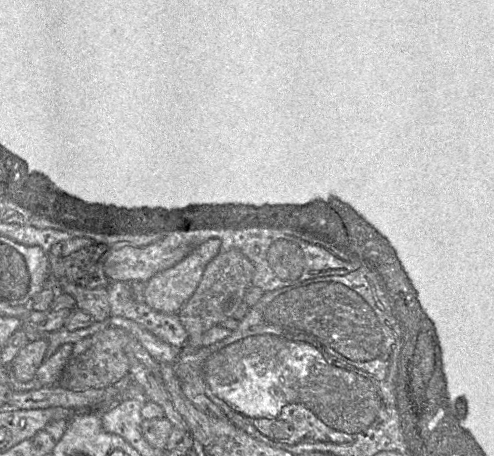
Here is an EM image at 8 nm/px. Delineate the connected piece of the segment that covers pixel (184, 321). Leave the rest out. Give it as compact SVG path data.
M232 249L219 253L206 266L202 278L193 295L178 312L181 324L187 332L187 341L180 354L191 354L202 347L203 335L225 319L232 317L244 301L246 290L251 286L254 266L238 250Z

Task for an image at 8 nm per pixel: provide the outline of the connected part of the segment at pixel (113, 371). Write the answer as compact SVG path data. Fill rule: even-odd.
M107 327L73 344L73 352L56 385L68 390L79 391L88 388L106 388L118 383L130 371L129 361L124 351L130 337L121 328Z

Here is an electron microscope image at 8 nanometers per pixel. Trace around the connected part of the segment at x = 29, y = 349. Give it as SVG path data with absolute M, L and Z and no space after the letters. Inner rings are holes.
M45 339L28 342L19 350L11 364L14 377L19 382L30 382L35 379L36 371L44 362L44 356L48 348Z

